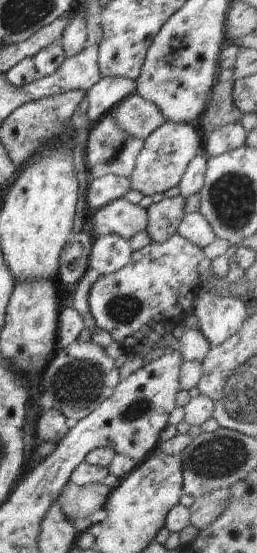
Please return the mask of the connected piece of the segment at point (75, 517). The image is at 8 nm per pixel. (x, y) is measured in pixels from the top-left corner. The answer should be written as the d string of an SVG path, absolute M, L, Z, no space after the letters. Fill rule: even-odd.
M69 480L64 485L56 503L72 523L78 533L77 537L88 530L95 530L90 516L105 508L110 491L111 489L102 482L79 485Z

